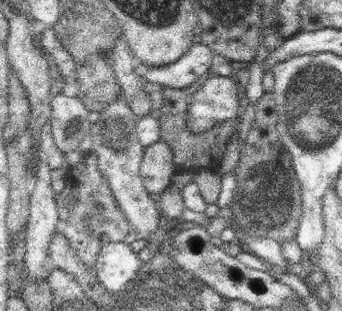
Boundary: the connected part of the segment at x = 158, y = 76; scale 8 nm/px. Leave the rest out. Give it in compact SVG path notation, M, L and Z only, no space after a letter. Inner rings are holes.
M191 43L191 47L175 61L163 67L151 67L145 63L135 65L135 73L153 87L185 89L203 77L213 61L213 51L203 43Z

